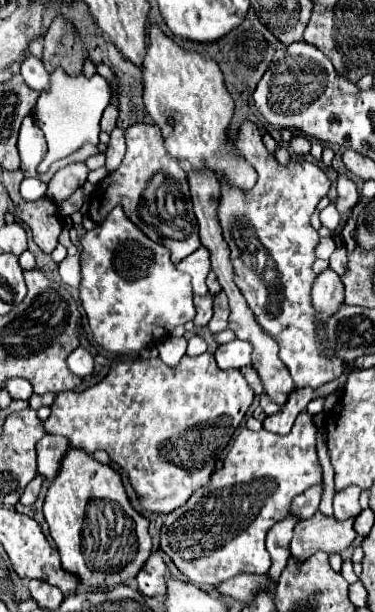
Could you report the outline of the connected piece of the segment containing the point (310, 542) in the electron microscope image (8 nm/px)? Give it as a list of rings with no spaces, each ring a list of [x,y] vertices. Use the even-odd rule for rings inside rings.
[[[315,513],[311,519],[299,521],[293,529],[291,539],[291,555],[299,561],[309,559],[317,551],[325,553],[343,553],[349,549],[357,537],[353,529],[355,517],[347,521],[339,521],[333,515]]]

